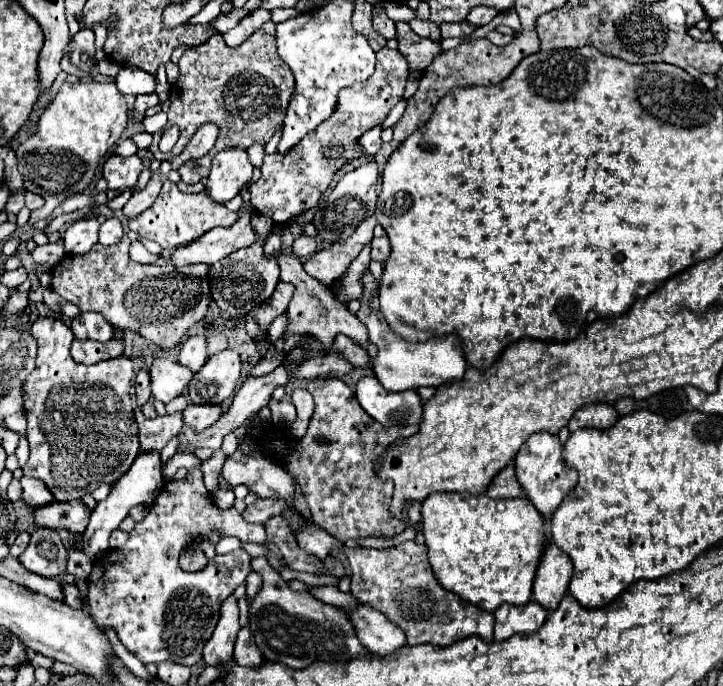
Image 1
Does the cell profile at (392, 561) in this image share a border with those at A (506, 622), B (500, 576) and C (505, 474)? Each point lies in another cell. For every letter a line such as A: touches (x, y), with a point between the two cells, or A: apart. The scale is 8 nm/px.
A: touches (493, 625)
B: touches (450, 590)
C: apart

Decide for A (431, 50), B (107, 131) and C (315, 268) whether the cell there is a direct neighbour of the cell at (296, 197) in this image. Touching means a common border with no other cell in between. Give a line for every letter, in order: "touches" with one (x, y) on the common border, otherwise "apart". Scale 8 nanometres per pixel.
A: touches (405, 59)
B: apart
C: apart

